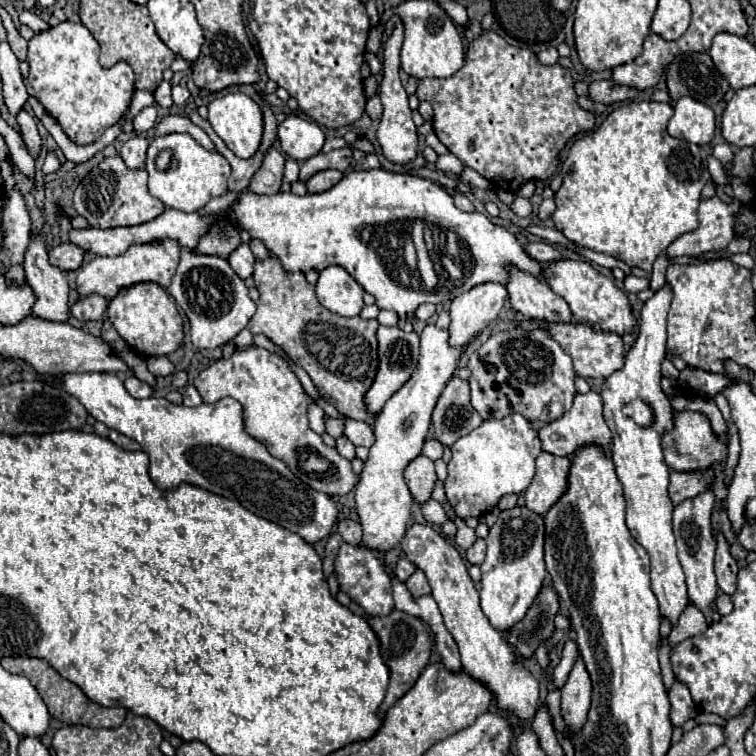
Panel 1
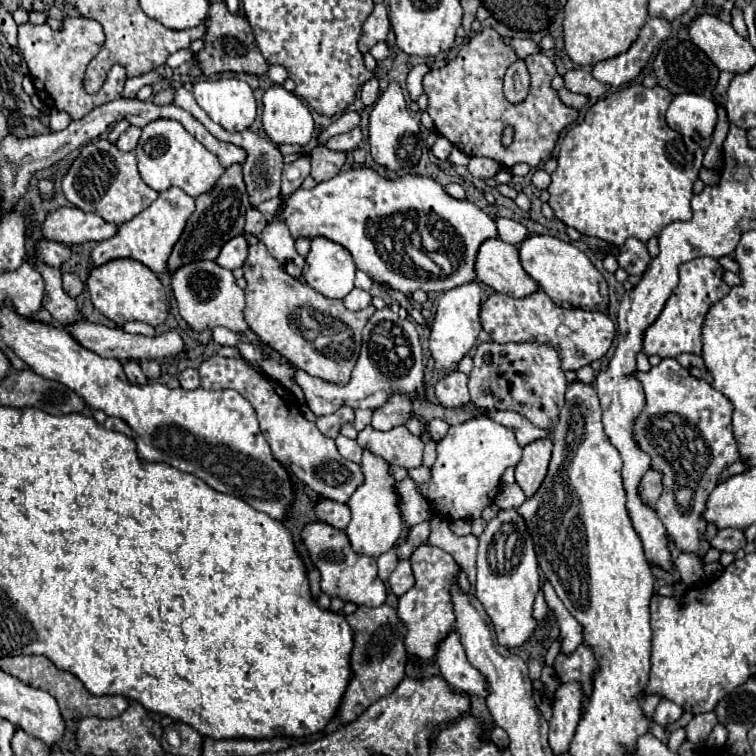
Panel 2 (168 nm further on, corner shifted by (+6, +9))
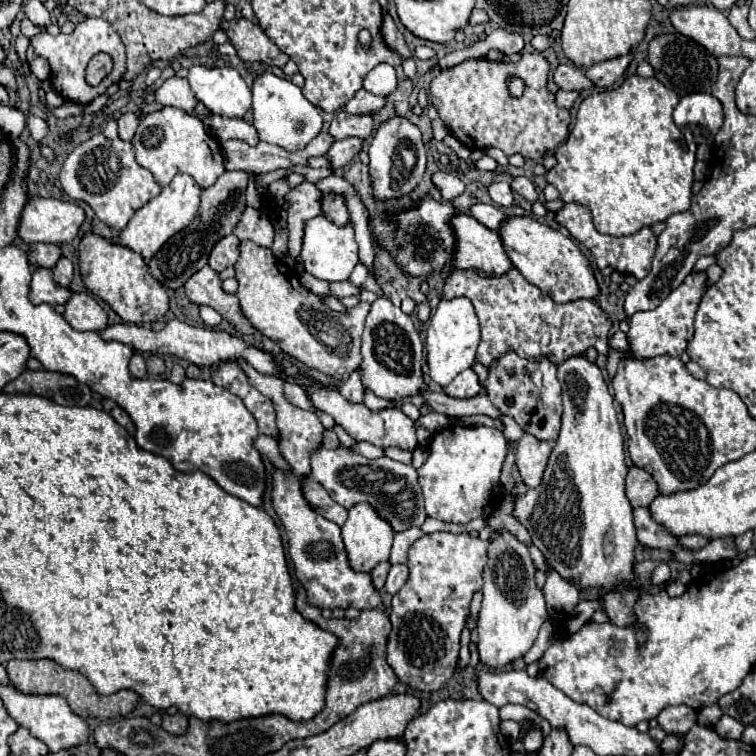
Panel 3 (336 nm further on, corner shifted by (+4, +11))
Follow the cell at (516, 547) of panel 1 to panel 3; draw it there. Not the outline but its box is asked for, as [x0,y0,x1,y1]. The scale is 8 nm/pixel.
[478,529,548,669]

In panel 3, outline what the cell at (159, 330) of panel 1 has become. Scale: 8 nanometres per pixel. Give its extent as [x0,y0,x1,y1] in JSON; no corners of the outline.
[78,233,168,325]

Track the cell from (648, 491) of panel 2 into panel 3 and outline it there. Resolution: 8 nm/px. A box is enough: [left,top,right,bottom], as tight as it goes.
[626,467,658,507]

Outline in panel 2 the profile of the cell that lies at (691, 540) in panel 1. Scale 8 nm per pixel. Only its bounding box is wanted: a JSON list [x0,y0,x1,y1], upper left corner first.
[634,359,740,559]

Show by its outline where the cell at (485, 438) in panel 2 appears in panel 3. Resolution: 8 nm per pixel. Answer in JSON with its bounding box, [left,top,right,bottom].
[418,425,508,523]

